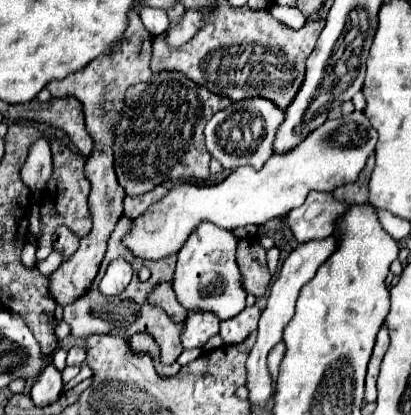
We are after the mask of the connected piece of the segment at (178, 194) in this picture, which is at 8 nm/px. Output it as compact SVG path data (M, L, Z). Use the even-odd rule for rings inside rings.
M360 111L340 119L328 119L294 149L282 155L272 155L260 171L244 165L214 185L174 185L162 199L152 203L146 213L132 221L132 229L122 237L122 243L132 251L132 255L156 261L176 255L200 221L210 221L222 229L234 231L238 227L264 225L270 219L284 217L292 209L300 207L310 191L334 191L340 185L356 181L366 159L374 153L376 141L376 129ZM346 123L352 123L352 143L334 145L334 133L338 133Z

